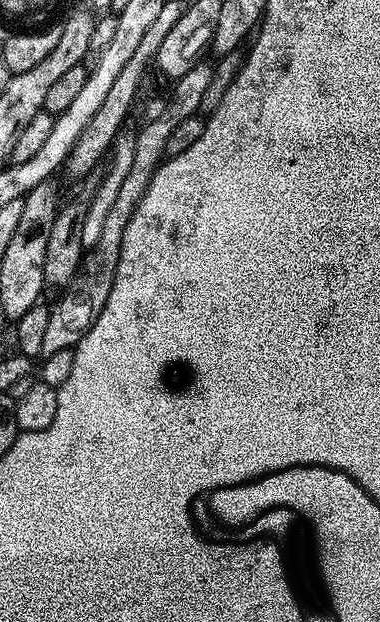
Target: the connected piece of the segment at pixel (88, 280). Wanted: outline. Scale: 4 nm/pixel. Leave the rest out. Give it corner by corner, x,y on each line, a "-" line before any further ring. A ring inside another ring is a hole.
197,62
179,80
174,81
171,101
144,126
139,137
133,141
133,162
129,166
129,174
121,181
117,190
117,198
105,218
105,226
101,226
101,238
97,246
90,249
84,257
79,273
74,280
62,289
63,297
56,302
55,308
49,311
49,327
45,330
43,356
61,354
61,350
73,350
89,334
89,330
97,322
101,310
105,306
105,298
109,298
109,290
113,286
113,278
117,274
117,258
121,258
121,242
125,238
125,226
129,226
129,218
137,210
141,198
145,198
145,190
149,190
149,182
153,182
153,174
163,163
171,147
171,135
185,118
196,115
201,109
201,98
205,98
205,90
209,90
209,82
213,82
215,68
210,64

